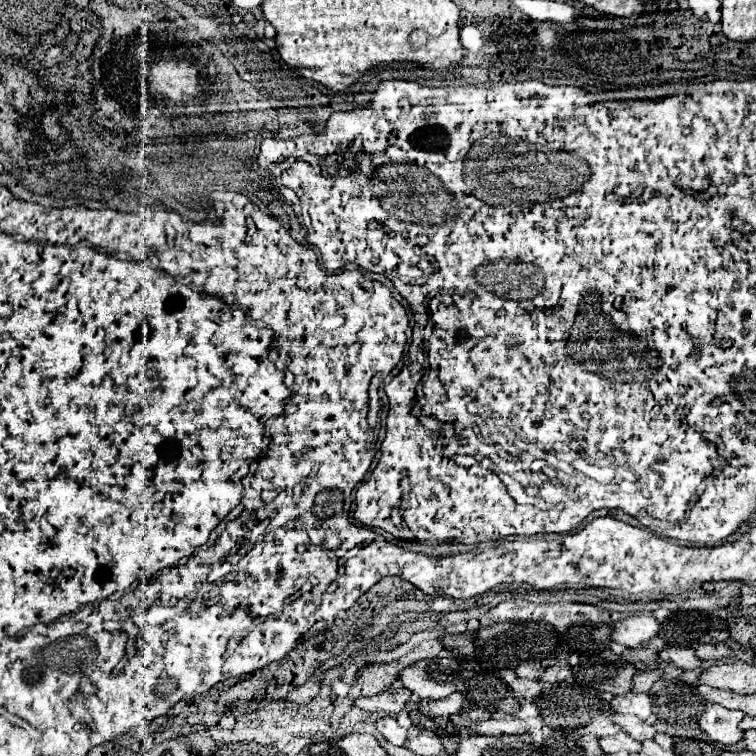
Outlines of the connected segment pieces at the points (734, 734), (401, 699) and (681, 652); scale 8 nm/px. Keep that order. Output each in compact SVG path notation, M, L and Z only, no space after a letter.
M711 704L705 708L705 712L699 718L699 726L713 742L719 744L737 744L743 740L743 730L739 728L739 722L745 718L745 712L741 710L727 710L719 704Z
M393 684L391 688L387 688L385 692L371 696L371 698L359 698L355 700L355 706L367 710L367 712L385 712L385 714L399 714L399 710L405 708L407 700L411 698L411 692L407 688L403 688L403 684Z
M679 646L665 648L659 652L659 658L663 662L675 664L677 668L683 668L683 670L695 670L701 666L701 658L695 654L693 648L679 648Z

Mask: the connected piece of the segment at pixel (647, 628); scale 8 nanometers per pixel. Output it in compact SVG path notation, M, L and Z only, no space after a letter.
M629 616L621 622L617 622L613 632L613 640L619 644L625 644L627 648L637 648L643 642L649 642L655 638L661 630L661 624L653 616Z

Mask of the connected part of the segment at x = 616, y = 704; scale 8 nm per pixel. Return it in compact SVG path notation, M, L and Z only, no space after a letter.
M629 692L625 696L615 696L611 700L611 708L619 714L635 714L635 716L647 720L653 714L653 700L649 694Z

